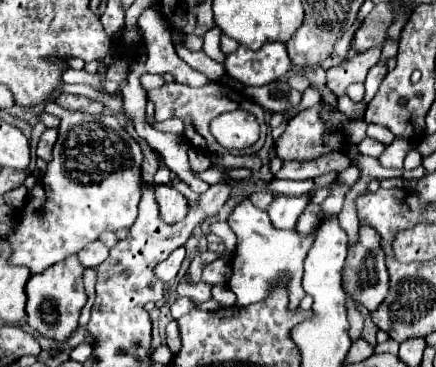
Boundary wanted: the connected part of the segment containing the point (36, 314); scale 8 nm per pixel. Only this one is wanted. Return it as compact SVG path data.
M70 256L66 262L54 264L48 270L44 270L42 274L34 274L28 280L28 284L26 284L28 324L34 330L38 330L44 338L50 338L50 340L56 340L56 342L64 342L78 328L80 310L86 304L82 272L84 272L84 268L80 266L78 258Z

